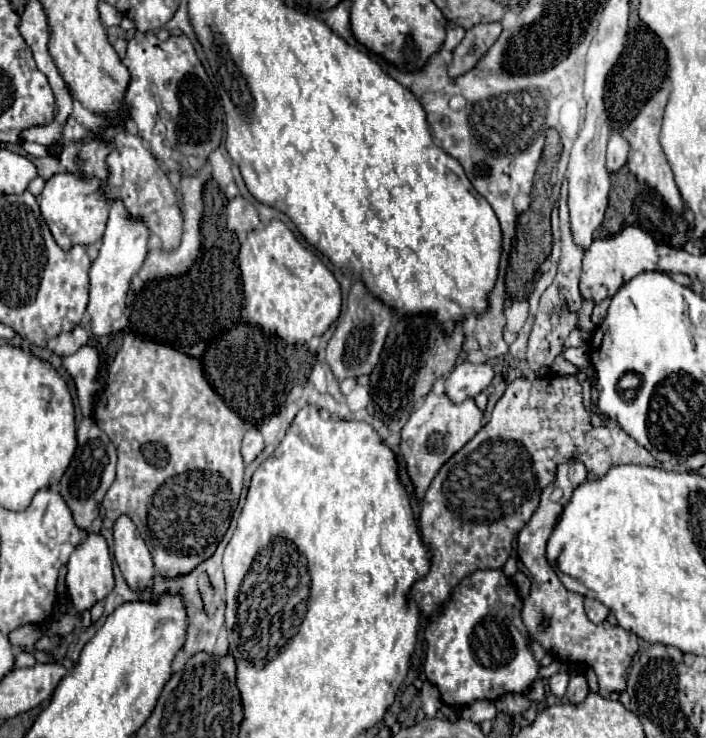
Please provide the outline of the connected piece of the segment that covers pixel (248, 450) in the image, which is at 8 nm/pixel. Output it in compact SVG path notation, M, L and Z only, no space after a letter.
M249 426L245 438L243 438L243 446L241 446L241 456L245 464L251 464L263 450L263 438L259 434L259 430L255 426Z

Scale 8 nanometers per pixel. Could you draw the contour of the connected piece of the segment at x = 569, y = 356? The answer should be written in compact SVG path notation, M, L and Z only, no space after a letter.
M567 348L563 352L563 356L569 362L573 362L575 366L588 366L590 358L585 348Z

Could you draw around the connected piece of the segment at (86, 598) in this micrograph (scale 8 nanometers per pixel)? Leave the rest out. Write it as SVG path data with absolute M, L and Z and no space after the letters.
M89 532L87 540L75 548L75 552L69 558L67 568L69 568L67 588L69 588L69 596L71 596L77 612L89 610L97 600L105 598L113 590L113 564L111 564L109 548L107 548L105 538L97 532Z

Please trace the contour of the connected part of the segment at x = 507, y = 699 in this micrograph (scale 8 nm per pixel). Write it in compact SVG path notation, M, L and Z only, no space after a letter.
M507 693L495 701L495 706L499 712L510 715L523 713L531 705L531 701L525 694Z

